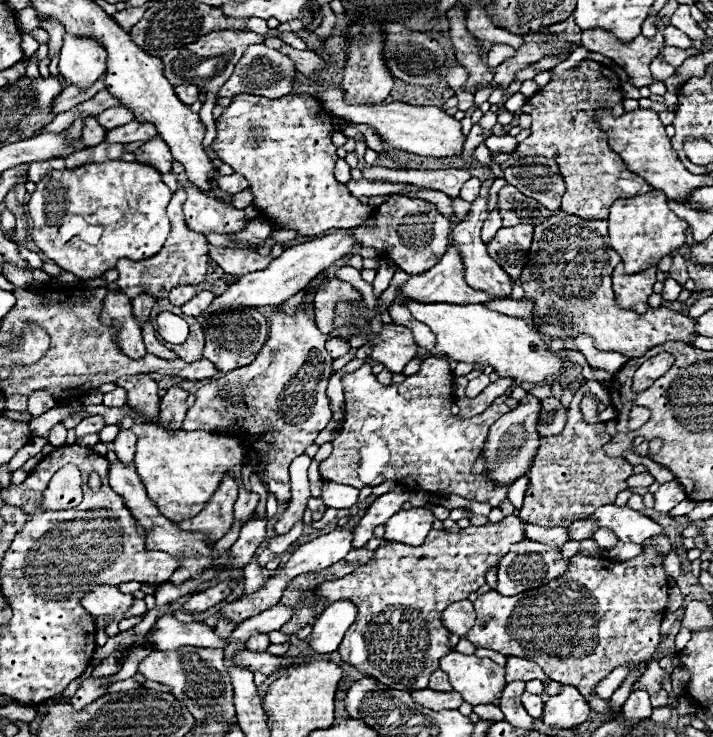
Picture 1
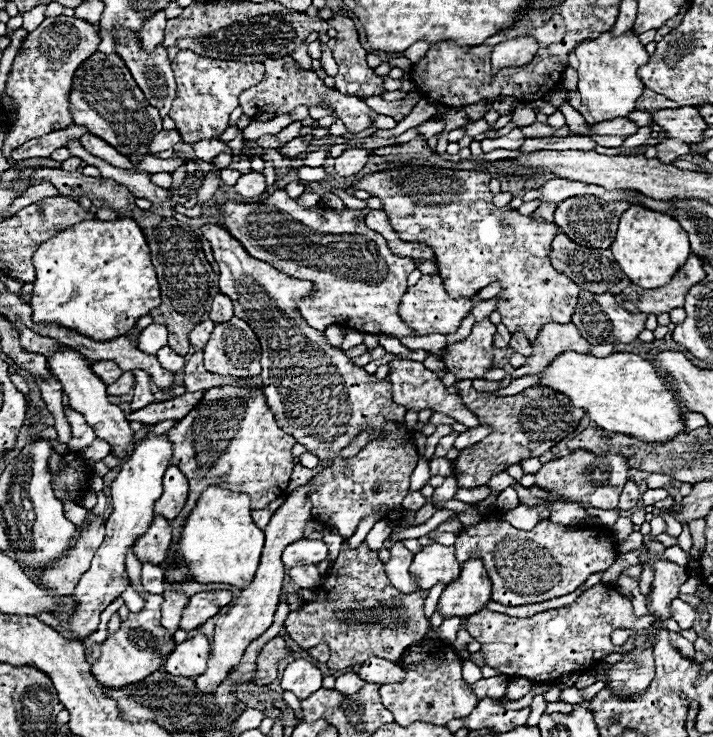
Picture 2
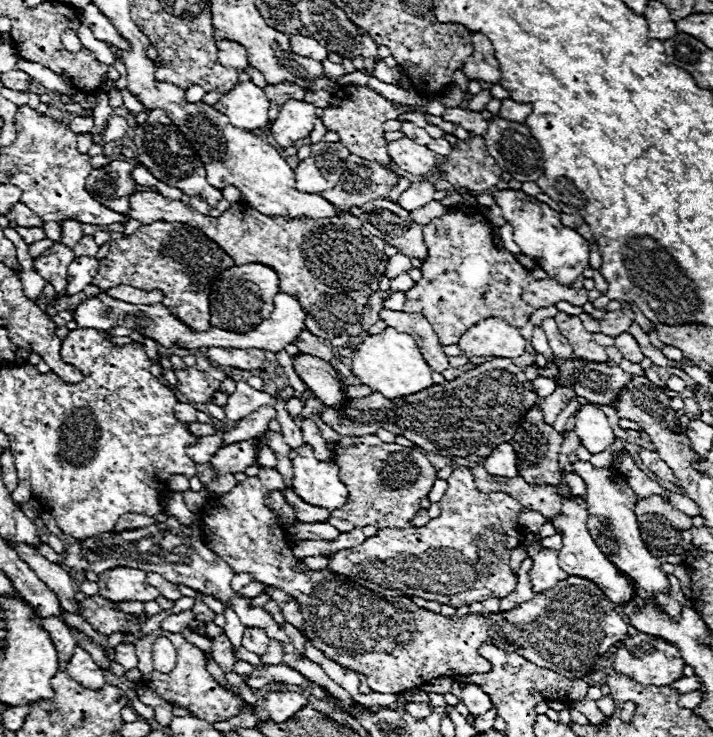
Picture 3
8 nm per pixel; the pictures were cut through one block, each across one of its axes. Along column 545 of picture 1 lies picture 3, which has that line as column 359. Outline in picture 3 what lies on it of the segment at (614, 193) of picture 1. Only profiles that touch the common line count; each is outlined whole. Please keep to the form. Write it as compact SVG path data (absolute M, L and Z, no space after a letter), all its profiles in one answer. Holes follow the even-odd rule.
M342 86L334 96L328 108L324 108L322 122L328 130L336 130L340 134L340 142L350 150L350 154L366 158L366 160L376 160L386 168L390 166L390 156L388 156L388 142L384 140L384 130L382 124L386 120L398 118L402 112L410 112L408 106L398 106L394 108L390 100L384 96L376 94L370 88L364 86Z

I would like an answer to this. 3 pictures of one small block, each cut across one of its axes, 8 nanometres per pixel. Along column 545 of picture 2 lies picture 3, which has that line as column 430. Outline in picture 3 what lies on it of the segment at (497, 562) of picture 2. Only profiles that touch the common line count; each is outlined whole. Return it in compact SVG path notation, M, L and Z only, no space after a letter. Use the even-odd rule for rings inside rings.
M456 466L452 476L448 478L448 490L438 502L438 506L441 510L440 516L432 518L422 528L414 528L414 526L384 528L384 530L378 530L378 536L370 536L354 548L322 554L324 558L328 558L326 570L352 578L364 588L370 588L386 596L406 596L406 598L418 596L452 608L458 608L464 604L470 606L472 602L484 602L486 598L508 596L514 590L518 580L512 574L508 560L510 560L510 550L518 548L524 538L522 528L518 524L518 514L524 510L522 504L506 492L492 492L492 494L480 492L474 484L470 468Z

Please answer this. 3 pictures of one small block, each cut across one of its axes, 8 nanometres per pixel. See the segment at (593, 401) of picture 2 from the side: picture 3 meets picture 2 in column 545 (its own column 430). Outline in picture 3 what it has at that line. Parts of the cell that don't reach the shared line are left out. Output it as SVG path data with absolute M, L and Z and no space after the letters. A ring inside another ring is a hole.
M386 328L380 334L368 334L360 340L352 356L352 374L362 384L370 386L374 392L380 392L386 398L416 394L434 384L432 370L428 368L424 356L420 354L414 338L408 334L396 332L394 328Z

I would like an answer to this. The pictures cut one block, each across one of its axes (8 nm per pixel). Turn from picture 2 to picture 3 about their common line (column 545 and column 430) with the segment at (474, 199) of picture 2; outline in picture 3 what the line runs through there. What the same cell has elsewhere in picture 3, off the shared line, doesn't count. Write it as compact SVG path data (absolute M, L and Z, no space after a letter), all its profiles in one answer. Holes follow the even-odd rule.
M448 208L440 218L432 218L422 232L428 258L422 262L422 278L406 292L402 310L422 312L426 320L430 320L442 346L458 344L462 332L486 316L502 316L516 328L522 328L538 308L554 306L560 300L566 300L572 306L584 306L588 302L584 288L562 288L552 278L534 280L508 250L494 244L492 224L488 224L480 208Z

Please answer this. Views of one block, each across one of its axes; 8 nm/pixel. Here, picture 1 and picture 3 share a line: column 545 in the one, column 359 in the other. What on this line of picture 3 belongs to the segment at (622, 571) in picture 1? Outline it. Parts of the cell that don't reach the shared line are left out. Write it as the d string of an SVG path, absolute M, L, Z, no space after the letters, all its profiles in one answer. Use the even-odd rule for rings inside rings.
M262 468L258 476L246 478L240 482L232 492L214 498L206 504L206 508L200 510L202 518L202 530L204 530L204 542L206 546L218 554L236 574L250 574L256 582L276 586L290 596L298 600L298 606L304 614L306 622L306 636L312 640L312 644L326 654L326 658L360 672L368 678L368 686L374 692L382 694L398 694L404 690L420 688L422 684L440 678L440 676L466 676L466 674L486 674L492 670L492 664L478 654L480 644L494 644L496 648L502 648L506 652L518 652L520 656L526 656L526 660L538 664L538 668L550 668L552 672L562 672L566 678L584 678L594 670L596 658L606 654L608 648L612 648L616 642L622 642L628 634L628 624L616 610L616 606L608 600L608 596L602 594L602 590L580 576L568 576L566 580L558 582L554 588L548 588L542 594L536 594L530 602L520 604L518 608L512 608L510 612L498 612L498 614L468 614L468 616L452 616L444 618L442 614L434 614L430 610L418 608L410 598L398 596L382 596L378 592L372 592L368 588L362 588L360 584L330 574L326 570L310 570L294 568L296 560L292 556L292 546L288 540L284 540L284 530L274 516L270 508L264 506L264 500L268 492L282 490L284 480L282 476L272 468Z

